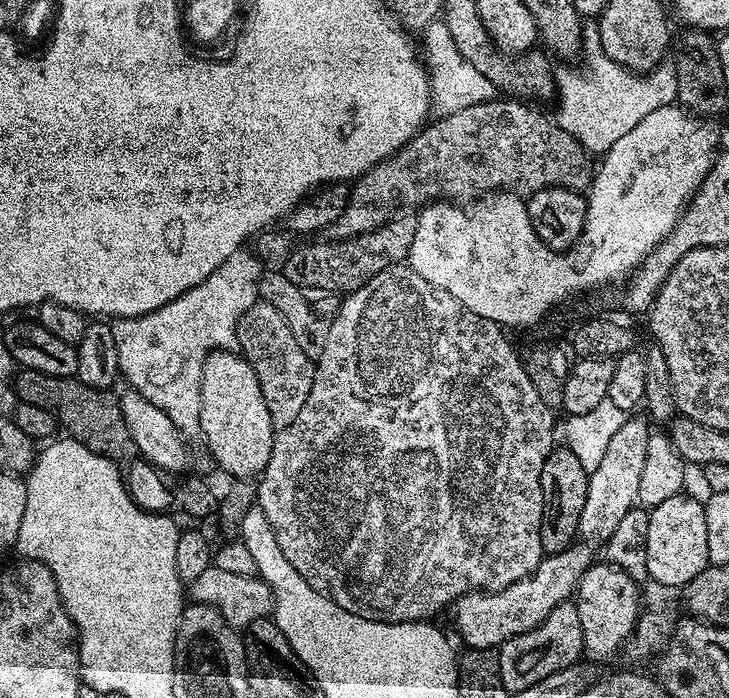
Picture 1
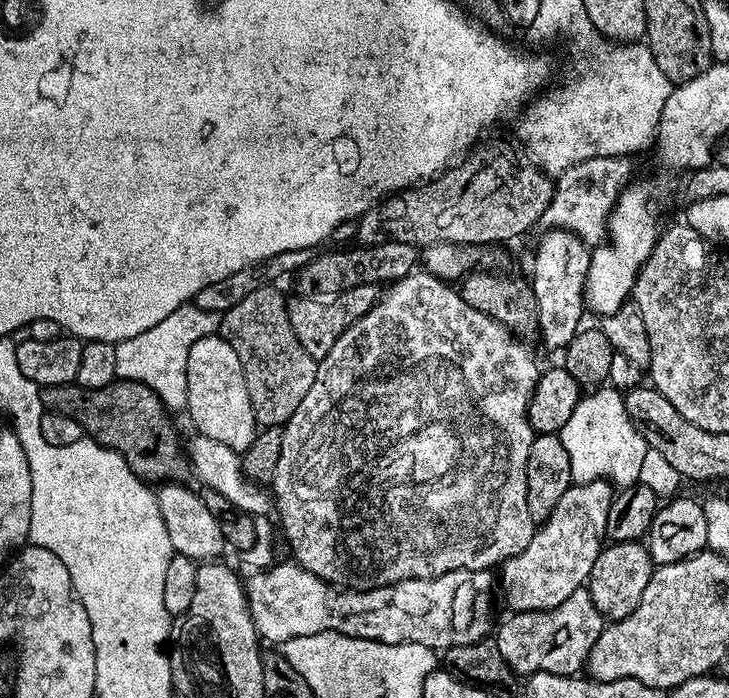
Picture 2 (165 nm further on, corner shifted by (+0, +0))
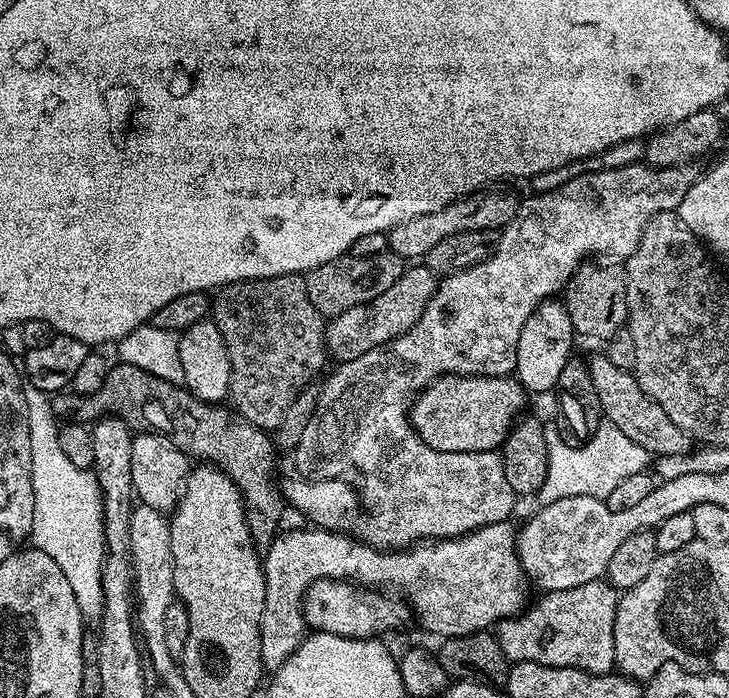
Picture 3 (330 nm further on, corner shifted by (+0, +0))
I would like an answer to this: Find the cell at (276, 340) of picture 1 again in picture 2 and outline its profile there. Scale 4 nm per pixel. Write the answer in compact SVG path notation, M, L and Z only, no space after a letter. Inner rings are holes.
M267 284L258 290L250 290L238 306L230 306L230 310L220 316L219 335L223 336L234 351L238 359L242 361L242 374L246 374L246 391L250 394L250 406L254 406L254 418L261 429L268 427L281 427L288 423L288 420L298 410L302 398L314 386L316 377L316 365L318 361L310 358L306 350L302 350L302 342L294 334L290 326L290 314L288 313L288 300L279 292L279 287Z

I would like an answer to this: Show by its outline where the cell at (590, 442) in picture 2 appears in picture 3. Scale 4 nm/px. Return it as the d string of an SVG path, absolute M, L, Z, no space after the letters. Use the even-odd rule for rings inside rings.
M607 422L597 424L588 439L579 446L575 443L567 444L564 441L565 433L561 432L551 426L544 429L548 450L548 470L546 482L542 482L538 493L541 505L575 496L606 498L610 490L614 490L614 486L620 485L625 478L630 478L630 474L638 474L649 467L650 454L646 449L638 446L638 442L630 442L630 438L626 438L626 434L622 434L622 430L618 430L618 426L613 424Z

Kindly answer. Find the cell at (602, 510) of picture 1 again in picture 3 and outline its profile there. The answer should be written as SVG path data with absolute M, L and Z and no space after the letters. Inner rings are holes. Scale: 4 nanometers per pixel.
M508 522L491 524L479 528L476 532L470 532L467 536L424 542L411 550L381 550L359 539L350 540L346 534L315 526L304 526L308 528L302 529L301 532L281 531L262 556L266 602L262 606L260 637L265 669L275 670L282 667L290 654L294 654L294 650L298 650L298 646L306 639L302 605L304 595L315 580L347 580L372 590L395 590L410 605L415 619L416 616L420 619L421 626L440 636L439 638L483 632L502 620L520 615L525 611L529 600L528 592L524 589L524 568L520 565L520 555L516 553L518 536L514 530L512 533L510 525Z

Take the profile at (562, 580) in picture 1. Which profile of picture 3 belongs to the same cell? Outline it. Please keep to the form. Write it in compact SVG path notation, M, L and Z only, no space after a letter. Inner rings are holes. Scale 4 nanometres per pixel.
M315 580L304 595L304 623L317 632L329 632L355 640L383 637L410 620L410 608L399 595L369 590L347 580ZM388 595L388 596L387 596Z

